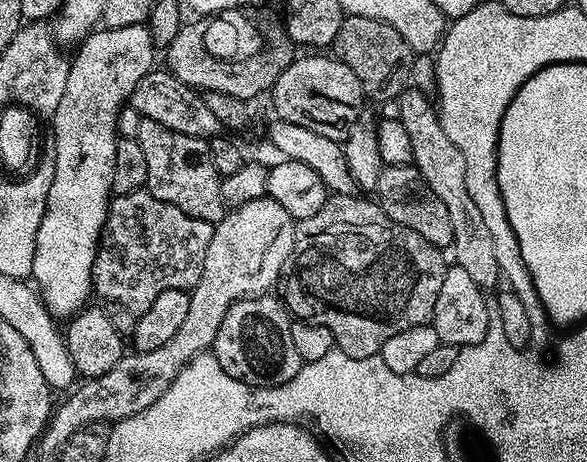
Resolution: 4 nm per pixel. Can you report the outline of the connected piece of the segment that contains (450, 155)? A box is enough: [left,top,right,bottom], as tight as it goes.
[397,87,501,291]

